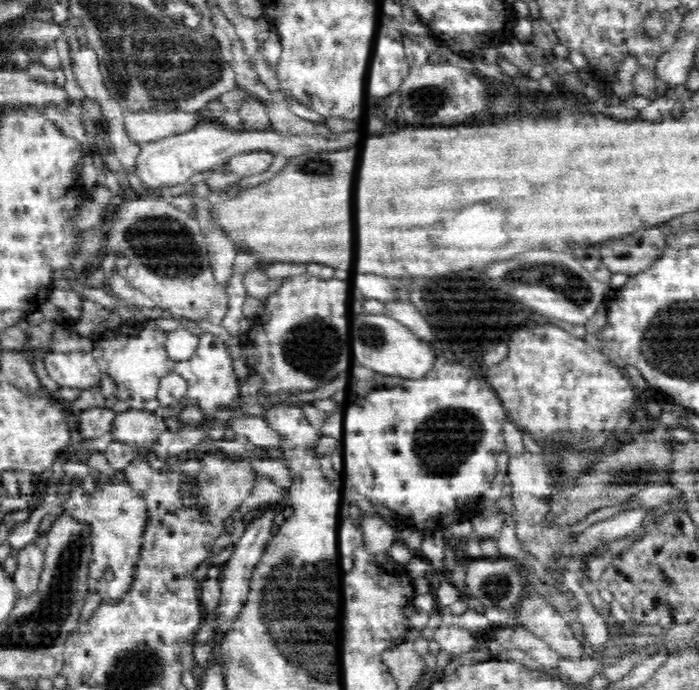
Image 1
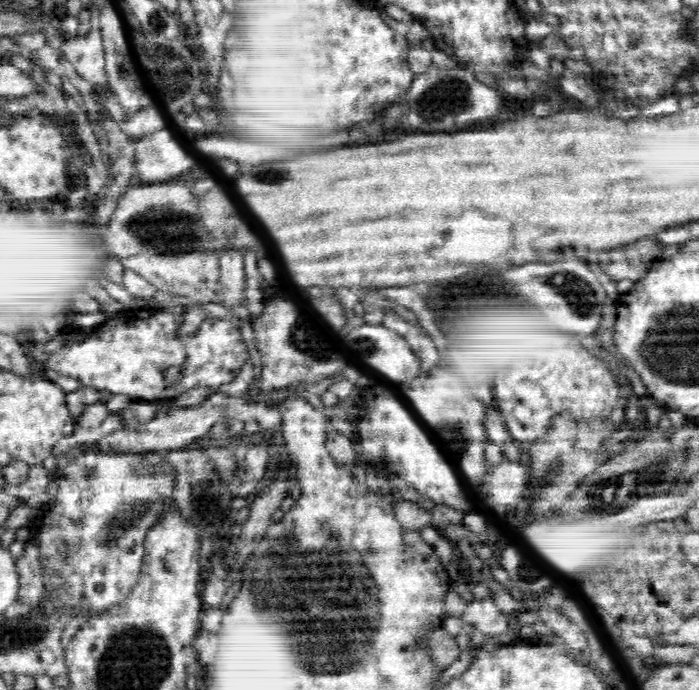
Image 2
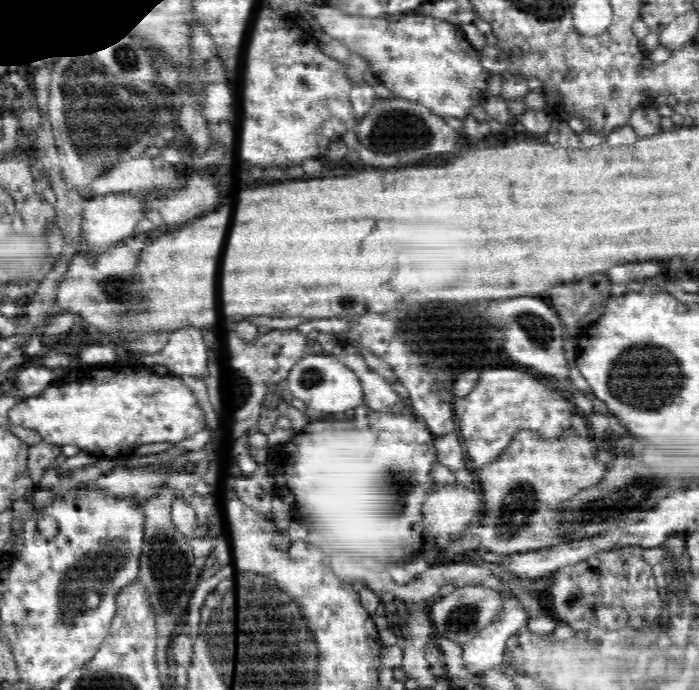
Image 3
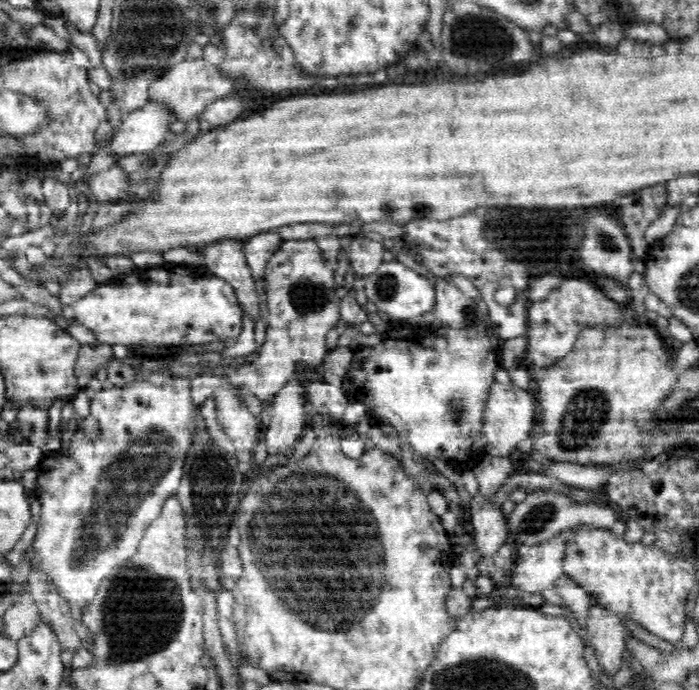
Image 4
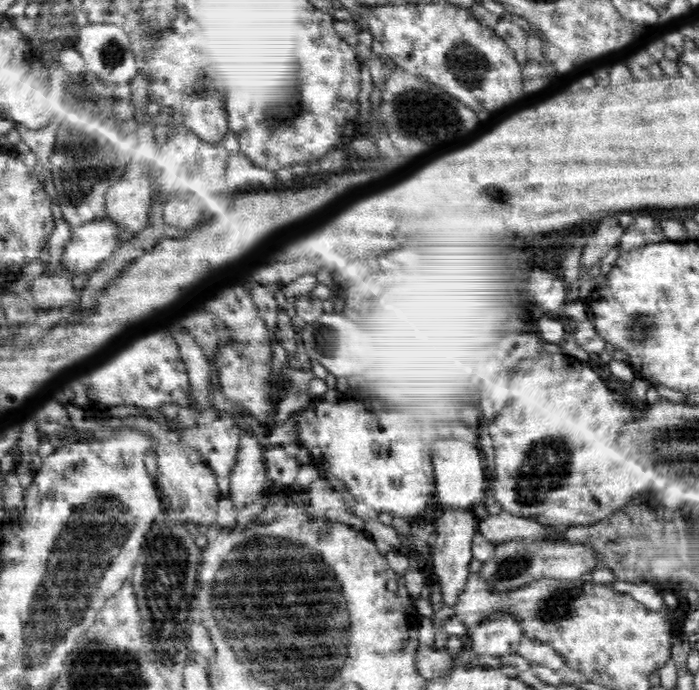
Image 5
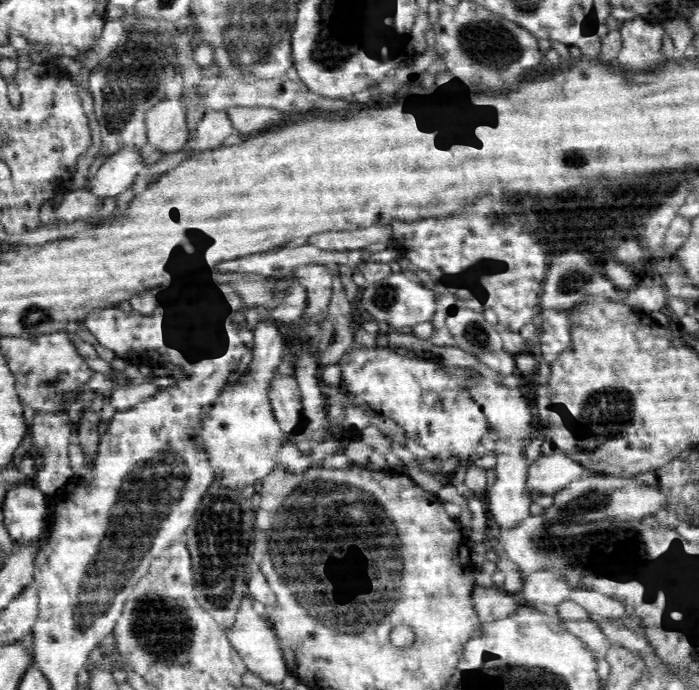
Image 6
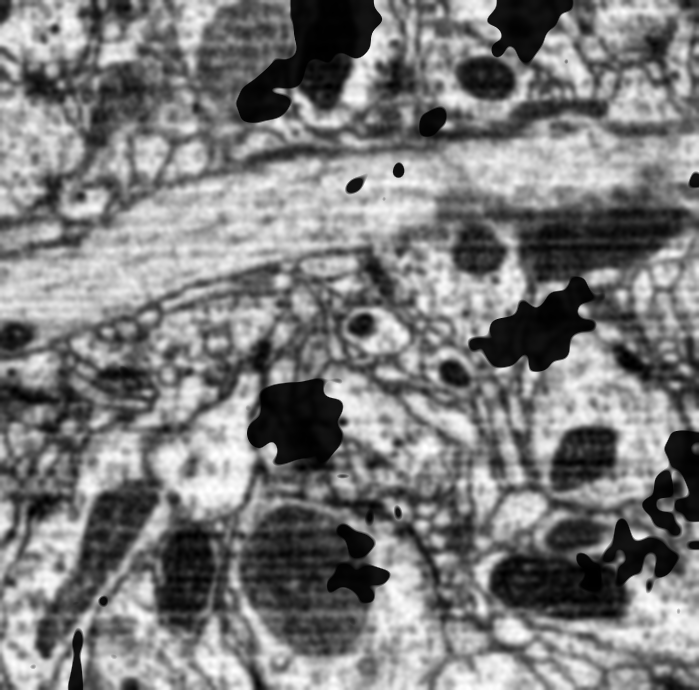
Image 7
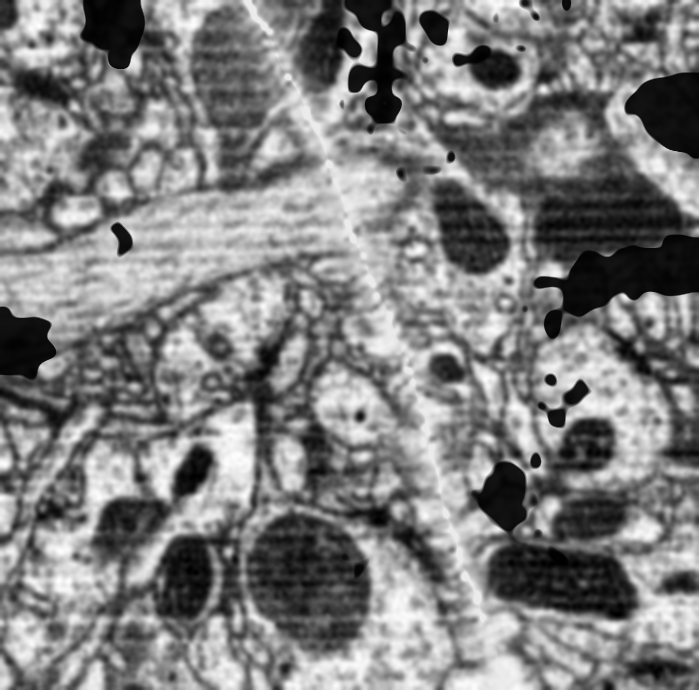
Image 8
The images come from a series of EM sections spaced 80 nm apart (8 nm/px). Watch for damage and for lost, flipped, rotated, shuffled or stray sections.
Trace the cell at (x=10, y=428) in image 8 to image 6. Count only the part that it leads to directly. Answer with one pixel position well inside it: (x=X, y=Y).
(x=51, y=432)

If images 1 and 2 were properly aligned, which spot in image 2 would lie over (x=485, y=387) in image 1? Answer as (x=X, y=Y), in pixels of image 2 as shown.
(x=482, y=398)

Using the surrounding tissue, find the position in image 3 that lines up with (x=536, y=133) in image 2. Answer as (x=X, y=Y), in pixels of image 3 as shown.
(x=488, y=170)

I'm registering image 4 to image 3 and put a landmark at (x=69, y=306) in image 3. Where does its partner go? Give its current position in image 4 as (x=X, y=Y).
(x=112, y=208)

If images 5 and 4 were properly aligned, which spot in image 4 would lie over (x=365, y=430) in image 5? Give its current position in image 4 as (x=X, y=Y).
(x=412, y=367)

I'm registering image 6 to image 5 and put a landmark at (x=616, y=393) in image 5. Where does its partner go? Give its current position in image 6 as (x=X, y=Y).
(x=686, y=353)

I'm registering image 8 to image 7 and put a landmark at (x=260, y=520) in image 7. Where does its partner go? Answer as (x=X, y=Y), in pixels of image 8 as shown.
(x=263, y=527)

